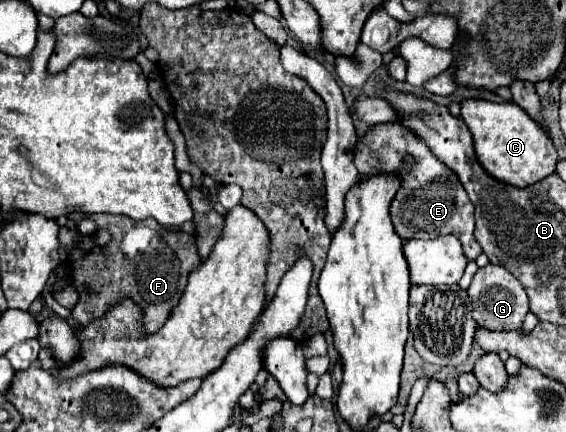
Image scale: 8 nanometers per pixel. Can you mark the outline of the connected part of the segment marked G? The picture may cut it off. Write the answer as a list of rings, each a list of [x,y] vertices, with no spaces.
[[[485,265],[481,267],[469,289],[467,289],[471,307],[473,307],[473,319],[477,327],[489,329],[489,331],[517,331],[523,325],[525,315],[529,313],[529,299],[521,283],[501,265]]]

